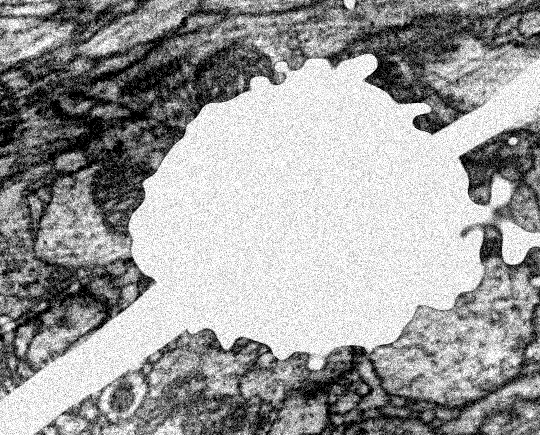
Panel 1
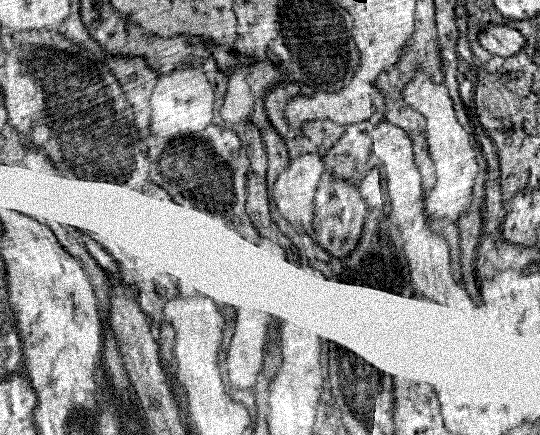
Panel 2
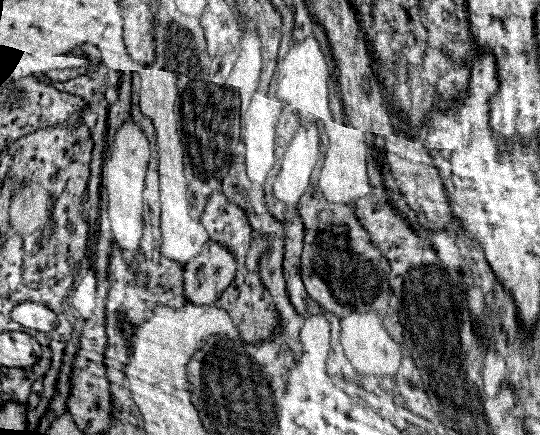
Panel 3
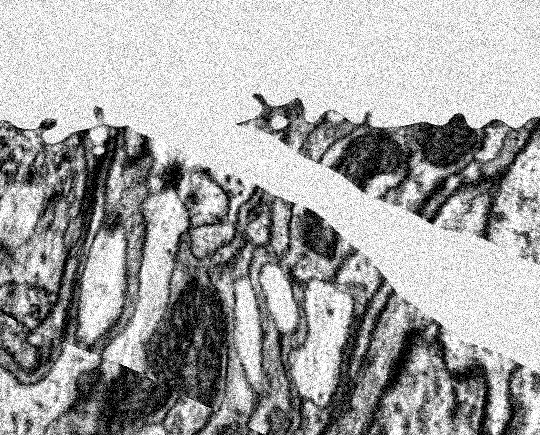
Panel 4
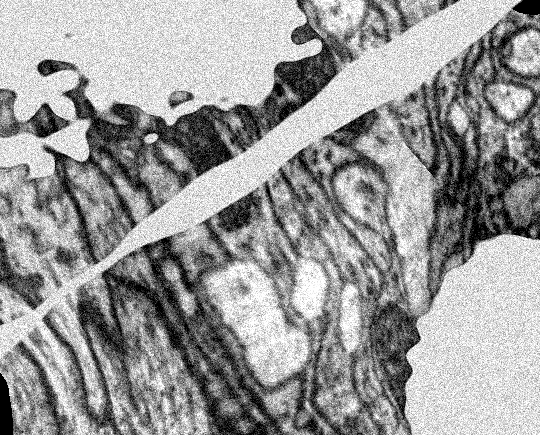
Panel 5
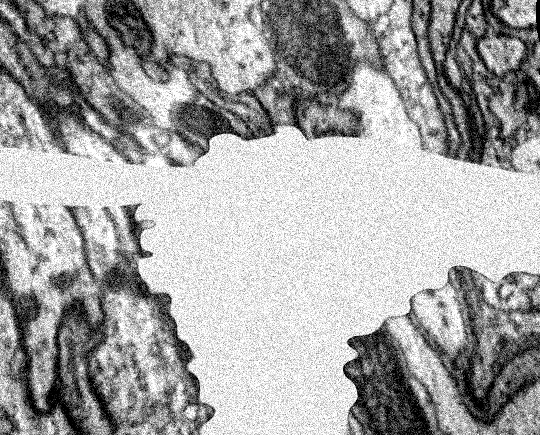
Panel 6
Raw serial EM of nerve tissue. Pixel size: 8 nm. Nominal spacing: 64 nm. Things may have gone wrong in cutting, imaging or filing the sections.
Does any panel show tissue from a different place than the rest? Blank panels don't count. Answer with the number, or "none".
1

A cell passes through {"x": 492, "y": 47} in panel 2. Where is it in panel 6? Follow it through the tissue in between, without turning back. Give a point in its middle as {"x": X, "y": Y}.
{"x": 500, "y": 54}

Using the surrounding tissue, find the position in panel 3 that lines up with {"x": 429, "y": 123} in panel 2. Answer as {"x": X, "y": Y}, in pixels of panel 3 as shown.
{"x": 141, "y": 247}

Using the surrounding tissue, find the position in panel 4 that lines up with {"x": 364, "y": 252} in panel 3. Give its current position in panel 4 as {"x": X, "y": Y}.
{"x": 383, "y": 189}

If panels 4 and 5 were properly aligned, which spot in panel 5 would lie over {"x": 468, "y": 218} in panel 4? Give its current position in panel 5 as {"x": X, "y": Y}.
{"x": 108, "y": 238}

